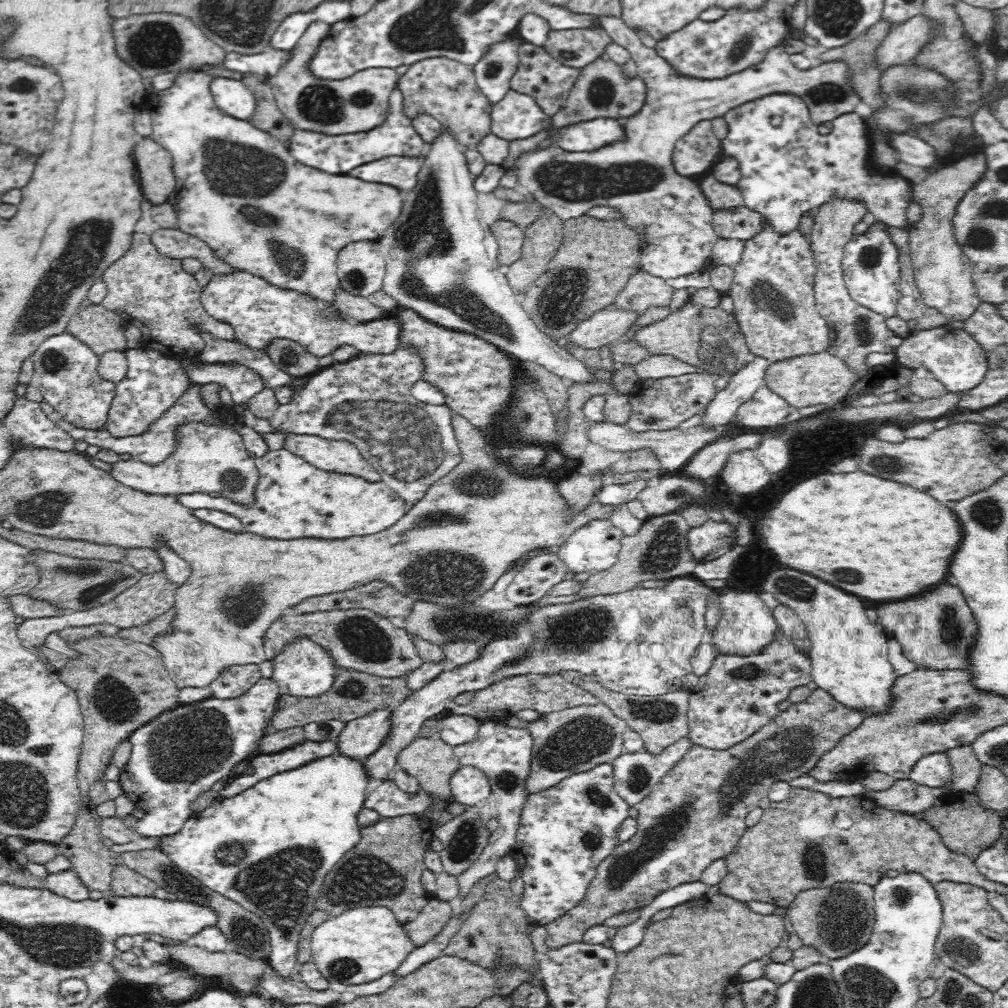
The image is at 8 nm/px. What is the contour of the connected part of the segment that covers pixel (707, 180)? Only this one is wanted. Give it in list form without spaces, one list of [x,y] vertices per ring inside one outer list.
[[[704,176],[700,189],[713,210],[730,209],[743,205],[742,193],[737,185],[726,184],[714,176]]]

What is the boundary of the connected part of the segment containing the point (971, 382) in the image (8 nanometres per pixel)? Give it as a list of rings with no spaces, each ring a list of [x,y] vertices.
[[[947,326],[911,332],[894,350],[895,356],[906,368],[924,366],[934,374],[949,392],[962,392],[978,386],[989,370],[988,356],[973,336],[965,330],[946,330]]]

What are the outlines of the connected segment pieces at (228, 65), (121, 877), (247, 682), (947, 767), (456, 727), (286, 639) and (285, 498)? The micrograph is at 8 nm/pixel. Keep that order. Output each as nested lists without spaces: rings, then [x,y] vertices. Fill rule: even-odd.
[[[270,46],[258,54],[228,52],[224,65],[226,70],[234,70],[234,72],[242,74],[254,73],[268,78],[278,72],[279,66],[290,57],[289,52],[287,50],[274,50],[274,47]]]
[[[118,862],[112,870],[110,892],[116,896],[154,896],[156,884],[142,873],[136,872]]]
[[[237,664],[222,672],[214,683],[209,685],[214,698],[230,699],[242,696],[247,689],[253,688],[254,684],[262,678],[257,664]]]
[[[942,752],[924,756],[914,768],[911,769],[909,778],[918,784],[934,788],[947,786],[954,778],[953,765],[949,757]]]
[[[450,714],[436,724],[436,727],[440,729],[437,737],[451,744],[454,748],[473,741],[482,723],[482,721],[476,720],[475,717]]]
[[[367,608],[282,615],[264,632],[264,652],[272,659],[278,656],[288,643],[300,637],[322,645],[340,668],[379,677],[408,676],[412,670],[425,663],[419,658],[418,649],[414,647],[405,628],[394,627],[391,619]]]
[[[289,449],[269,450],[264,456],[255,457],[255,466],[258,485],[251,503],[208,493],[178,497],[192,510],[210,508],[231,514],[242,523],[243,532],[280,540],[349,539],[376,534],[394,526],[409,509],[405,500],[384,482],[369,482],[359,476],[316,468]]]

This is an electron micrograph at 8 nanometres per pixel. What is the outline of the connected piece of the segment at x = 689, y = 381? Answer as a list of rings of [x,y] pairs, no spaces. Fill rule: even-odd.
[[[712,372],[690,373],[682,376],[660,379],[642,379],[635,383],[635,390],[630,392],[632,414],[626,427],[636,432],[665,431],[681,428],[682,424],[693,420],[705,410],[707,404],[715,397],[716,375]]]

